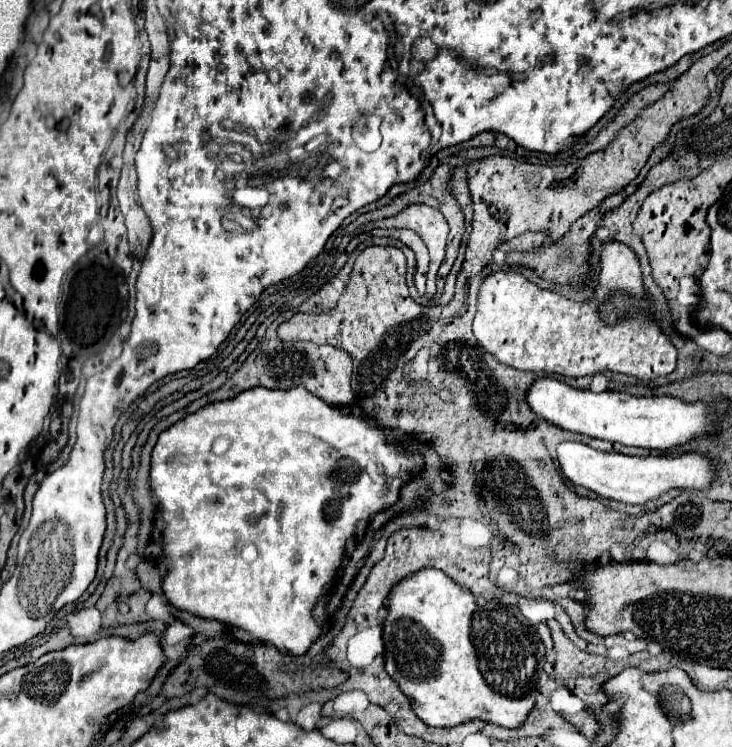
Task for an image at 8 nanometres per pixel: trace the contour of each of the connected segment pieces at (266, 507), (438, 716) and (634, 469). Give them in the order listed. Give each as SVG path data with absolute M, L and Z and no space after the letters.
M254 387L248 389L234 399L228 401L216 401L208 407L202 407L200 411L184 417L182 421L174 423L170 429L160 433L158 443L152 451L152 493L158 499L158 507L162 509L162 517L166 521L164 529L164 555L162 565L166 565L168 573L164 577L164 595L166 599L188 613L194 613L204 619L218 619L234 629L248 631L262 643L270 643L280 649L284 655L304 655L312 643L322 635L322 627L318 627L312 609L316 607L318 599L322 597L328 583L336 577L342 557L344 557L344 545L354 535L356 525L364 519L370 519L372 515L390 509L400 499L400 489L412 481L414 477L422 475L424 469L422 455L412 455L400 447L400 441L388 441L386 429L376 425L372 419L366 419L364 415L352 415L344 413L344 409L334 407L314 393L306 391L304 387L294 387L288 391L280 389L266 389L266 387Z
M422 569L422 571L414 573L414 575L410 575L408 579L400 581L400 585L396 585L392 589L390 599L388 599L388 611L390 611L390 615L384 621L386 671L400 685L404 695L410 699L412 709L416 711L416 715L426 725L432 725L432 727L456 727L456 725L460 725L464 721L482 719L486 723L494 723L494 725L508 727L508 729L522 727L522 723L526 721L526 717L530 715L530 711L534 709L534 703L536 703L536 679L538 679L538 673L542 673L542 669L544 669L546 649L544 649L544 645L540 641L540 635L538 635L536 627L530 625L528 619L518 609L514 609L510 605L502 605L500 599L496 599L496 597L488 599L488 597L482 597L482 595L474 595L468 589L456 585L452 579L448 579L448 575L444 575L438 569Z
M560 443L558 461L564 477L572 485L582 485L600 497L624 501L624 503L644 503L656 499L668 489L708 489L712 483L714 469L702 455L684 453L678 457L630 457L622 453L602 453L582 443Z

